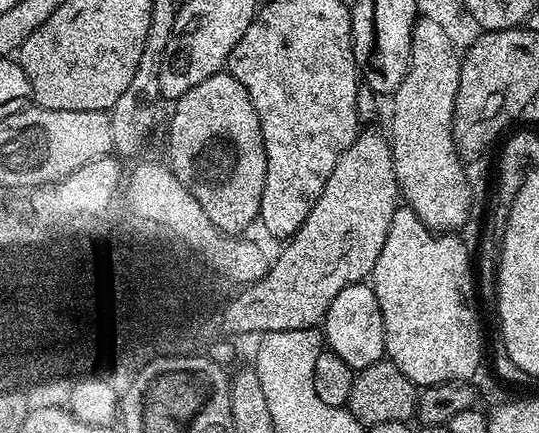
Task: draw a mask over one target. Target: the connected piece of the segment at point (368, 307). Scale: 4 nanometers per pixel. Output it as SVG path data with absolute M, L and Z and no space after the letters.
M369 283L347 284L336 294L325 314L324 340L329 351L344 358L344 362L348 362L348 366L355 370L367 368L383 359L386 350L384 322L376 294Z

